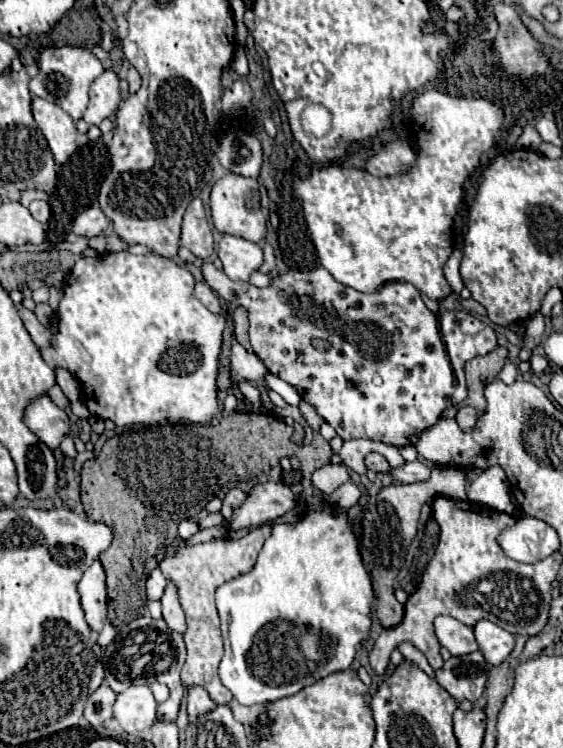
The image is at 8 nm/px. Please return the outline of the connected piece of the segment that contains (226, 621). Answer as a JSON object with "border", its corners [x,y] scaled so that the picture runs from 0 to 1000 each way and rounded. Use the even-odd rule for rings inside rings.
{"border":[[[574,676],[567,682],[552,682],[545,684],[531,698],[520,701],[485,701],[481,706],[481,717],[471,722],[460,746],[449,757],[449,762],[435,770],[425,770],[417,775],[400,778],[396,783],[385,786],[385,816],[389,816],[389,826],[393,826],[393,845],[396,845],[396,856],[400,856],[400,877],[389,888],[389,906],[396,912],[396,917],[417,930],[417,936],[432,944],[449,944],[449,941],[471,941],[471,939],[485,939],[496,933],[510,933],[528,928],[538,917],[549,917],[591,898],[606,898],[623,893],[634,869],[641,866],[641,861],[655,853],[655,840],[659,840],[659,807],[663,807],[663,786],[659,786],[659,770],[645,757],[641,741],[638,741],[638,725],[634,717],[627,714],[627,709],[620,706],[620,693],[616,693],[616,682],[595,682],[588,676]]]}

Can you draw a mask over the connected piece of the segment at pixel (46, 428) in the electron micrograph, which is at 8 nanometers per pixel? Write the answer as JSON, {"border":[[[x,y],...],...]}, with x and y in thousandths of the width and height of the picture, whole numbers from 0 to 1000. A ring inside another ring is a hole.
{"border":[[[69,529],[44,548],[44,567],[52,575],[80,591],[91,602],[105,599],[108,588],[123,580],[123,556],[115,548],[101,545],[87,529]]]}

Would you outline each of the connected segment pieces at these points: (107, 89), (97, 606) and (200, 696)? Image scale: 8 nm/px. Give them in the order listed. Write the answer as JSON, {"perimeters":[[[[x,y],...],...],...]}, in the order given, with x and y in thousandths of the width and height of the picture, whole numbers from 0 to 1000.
{"perimeters":[[[[187,94],[158,120],[158,142],[147,152],[155,166],[179,166],[187,158],[197,158],[215,136],[211,104],[201,94]]],[[[169,749],[147,767],[137,783],[151,829],[165,845],[179,845],[190,829],[190,791],[187,791],[187,762],[176,749]]],[[[357,917],[332,920],[332,955],[336,955],[336,960],[350,960],[357,955],[368,955],[378,947],[382,947],[382,939],[371,933],[364,920],[357,920]]]]}

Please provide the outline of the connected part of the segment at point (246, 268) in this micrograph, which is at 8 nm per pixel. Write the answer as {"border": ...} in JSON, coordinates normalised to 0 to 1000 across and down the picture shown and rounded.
{"border":[[[396,316],[385,332],[396,361],[410,374],[439,374],[449,361],[467,353],[467,334],[460,326],[421,316]]]}

